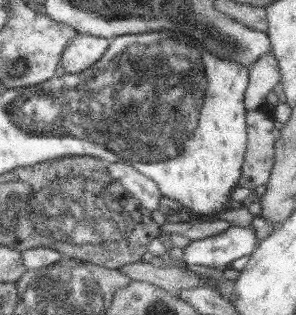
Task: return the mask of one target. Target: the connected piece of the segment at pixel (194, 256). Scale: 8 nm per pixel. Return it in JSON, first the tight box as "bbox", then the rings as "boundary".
{"bbox":[182,225,259,268],"boundary":[[[230,225],[229,228],[199,240],[189,242],[182,248],[182,260],[186,264],[201,264],[217,268],[236,258],[250,255],[259,244],[254,229]]]}

